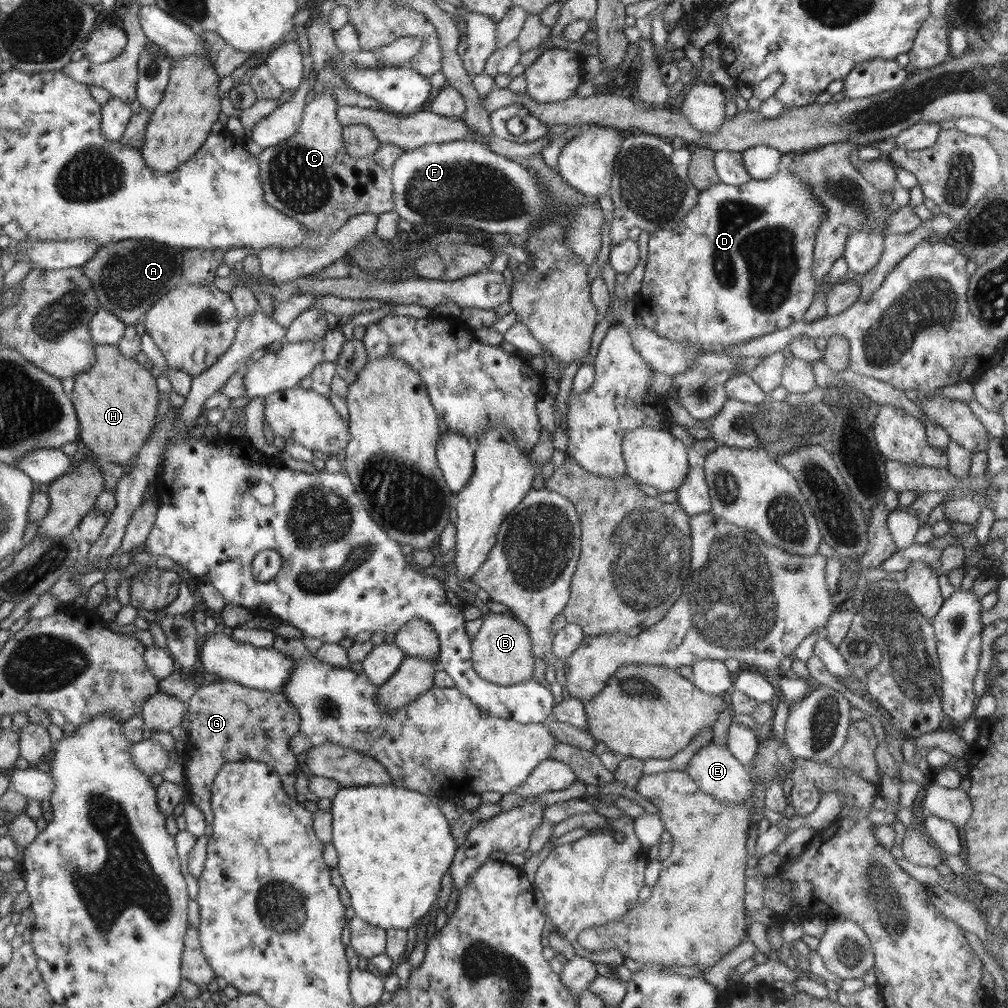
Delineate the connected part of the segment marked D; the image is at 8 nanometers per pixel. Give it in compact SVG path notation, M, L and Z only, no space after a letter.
M780 170L767 179L750 179L746 184L732 186L718 183L699 192L696 206L682 218L674 228L666 228L649 233L647 263L640 289L643 302L636 302L636 314L642 318L643 326L670 341L698 345L702 349L718 351L726 345L750 341L804 319L804 313L814 300L814 288L818 284L814 278L814 247L816 234L822 226L822 218L827 218L827 208L810 193L810 185L792 170Z

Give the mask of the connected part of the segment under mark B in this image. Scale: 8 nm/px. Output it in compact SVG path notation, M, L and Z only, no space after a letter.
M490 613L471 640L473 668L480 678L500 686L512 686L534 679L535 661L526 626L511 614Z

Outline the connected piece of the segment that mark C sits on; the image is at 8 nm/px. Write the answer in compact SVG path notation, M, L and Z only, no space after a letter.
M322 89L312 92L298 124L298 132L294 132L294 136L288 138L283 146L279 143L278 146L266 147L258 158L266 203L302 223L308 231L324 237L335 233L350 217L362 212L379 215L394 210L391 171L383 170L373 157L354 159L353 156L348 156L342 138L344 126L338 120L337 108L330 92L322 92Z

